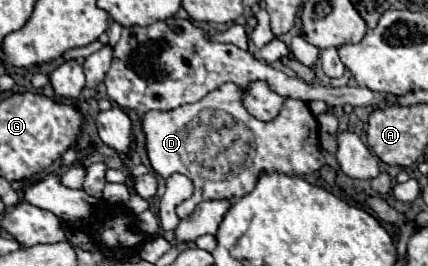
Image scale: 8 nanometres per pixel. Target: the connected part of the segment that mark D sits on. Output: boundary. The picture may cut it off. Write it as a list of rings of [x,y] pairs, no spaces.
[[[225,83],[195,104],[185,104],[169,112],[151,110],[143,118],[147,154],[153,170],[161,176],[171,176],[173,172],[189,176],[199,194],[177,206],[181,220],[187,218],[199,202],[233,202],[249,194],[257,174],[263,170],[305,176],[321,170],[325,164],[325,156],[319,148],[319,124],[303,100],[287,100],[273,122],[259,122],[241,106],[241,98],[241,88]]]

